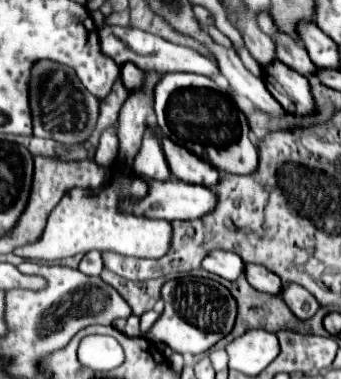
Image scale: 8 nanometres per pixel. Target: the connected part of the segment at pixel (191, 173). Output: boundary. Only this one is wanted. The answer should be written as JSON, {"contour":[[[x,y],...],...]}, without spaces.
{"contour":[[[159,133],[159,137],[161,137],[161,141],[159,141],[159,143],[161,143],[161,149],[163,149],[165,161],[167,161],[167,165],[169,165],[169,171],[171,171],[171,173],[175,173],[175,177],[177,177],[177,179],[181,179],[181,181],[185,181],[185,183],[203,185],[203,187],[213,187],[213,185],[217,183],[217,179],[219,179],[219,171],[217,171],[209,161],[199,159],[195,153],[187,151],[185,147],[179,147],[179,145],[177,145],[177,143],[173,143],[171,139],[163,137],[161,133]]]}

